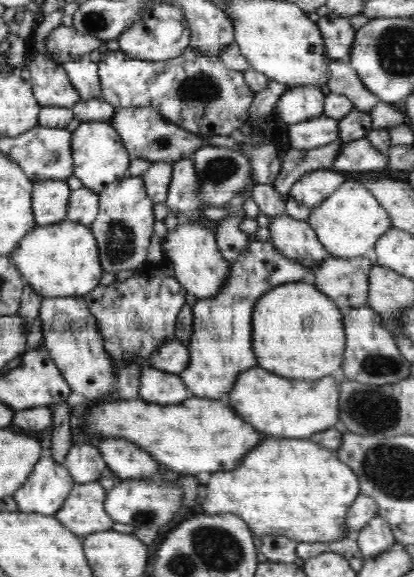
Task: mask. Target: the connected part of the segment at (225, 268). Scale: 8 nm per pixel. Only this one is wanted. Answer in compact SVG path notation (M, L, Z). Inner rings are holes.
M181 221L179 226L167 232L167 240L161 238L163 256L169 259L175 269L174 277L197 298L212 298L223 286L232 272L232 264L223 257L223 252L216 244L216 236L202 224L190 224Z

